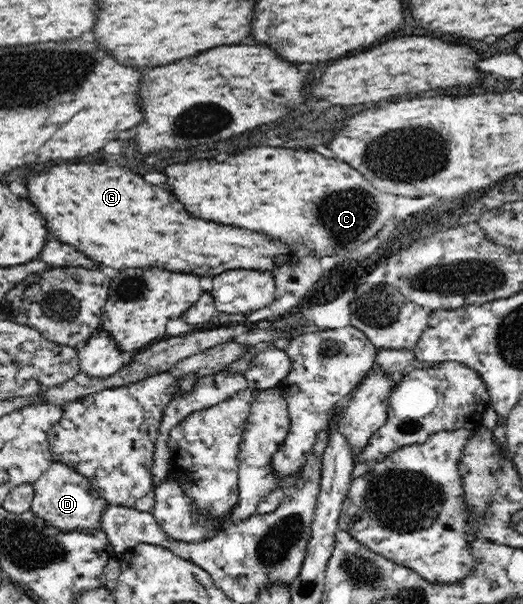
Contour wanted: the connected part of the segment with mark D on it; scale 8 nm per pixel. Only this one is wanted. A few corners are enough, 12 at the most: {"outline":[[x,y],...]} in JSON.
{"outline":[[53,462],[35,481],[33,512],[60,529],[98,527],[108,501]]}

